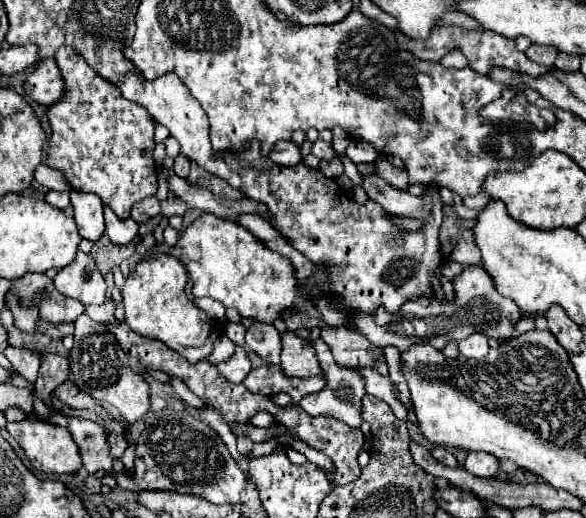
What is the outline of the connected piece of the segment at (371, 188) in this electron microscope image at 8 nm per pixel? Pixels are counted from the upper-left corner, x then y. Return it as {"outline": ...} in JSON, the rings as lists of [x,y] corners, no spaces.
{"outline":[[[379,175],[363,177],[363,189],[367,191],[369,199],[377,201],[387,213],[403,215],[413,219],[427,219],[431,211],[431,201],[423,201],[421,197],[413,197],[407,191],[399,191],[383,181]]]}

